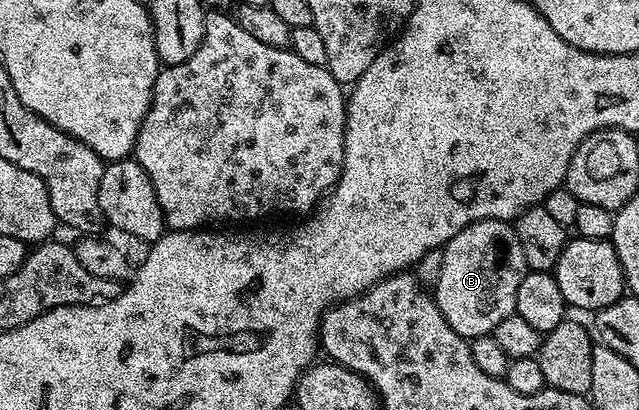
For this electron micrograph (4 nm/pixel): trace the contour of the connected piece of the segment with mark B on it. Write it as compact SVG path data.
M481 219L478 223L467 225L455 237L451 237L441 251L441 267L435 280L435 298L447 325L455 329L463 338L472 340L480 335L491 335L493 330L507 316L514 314L519 283L527 272L523 245L519 245L516 230L504 219Z

